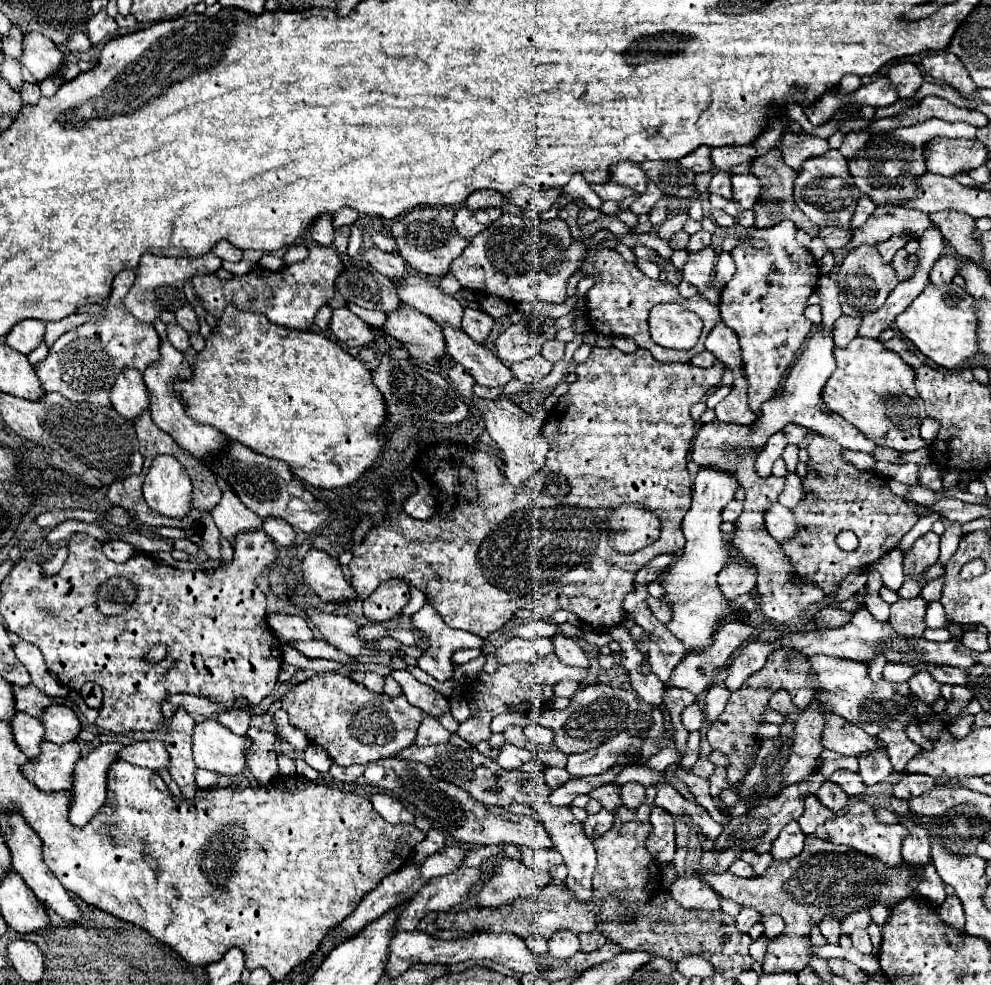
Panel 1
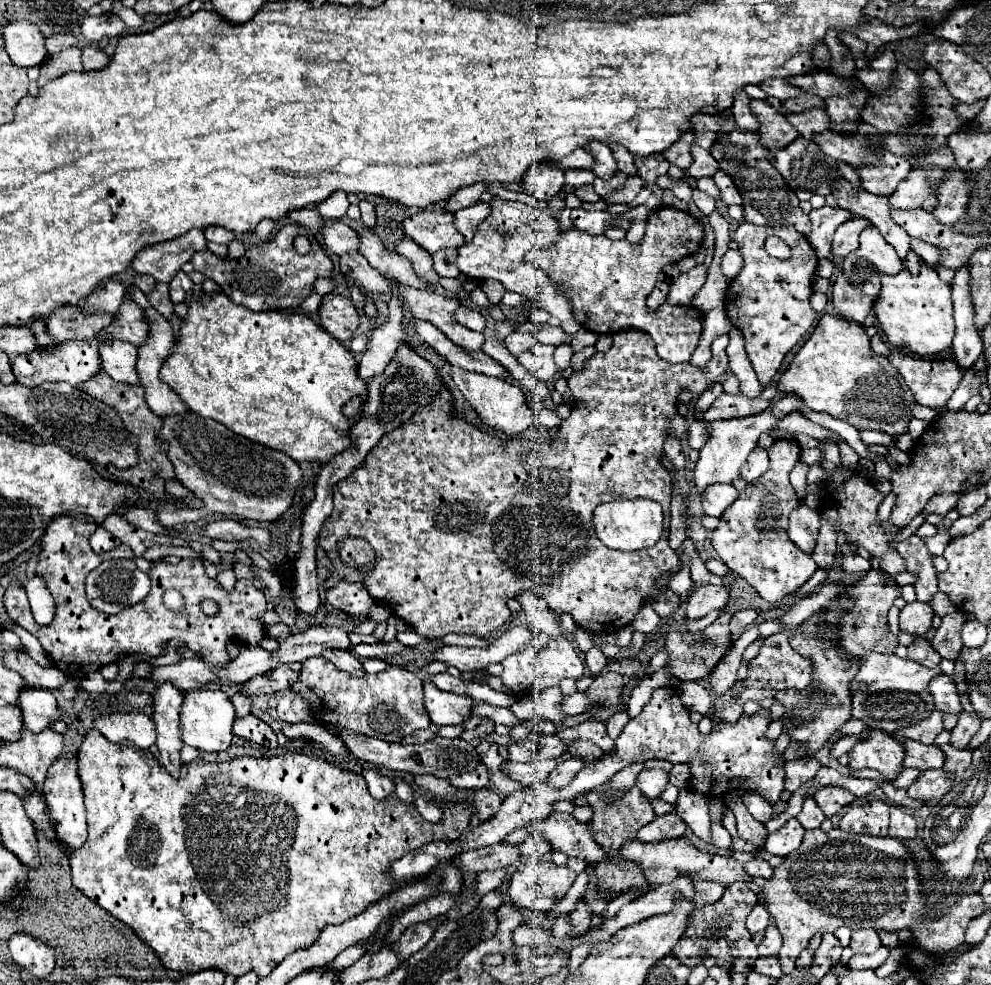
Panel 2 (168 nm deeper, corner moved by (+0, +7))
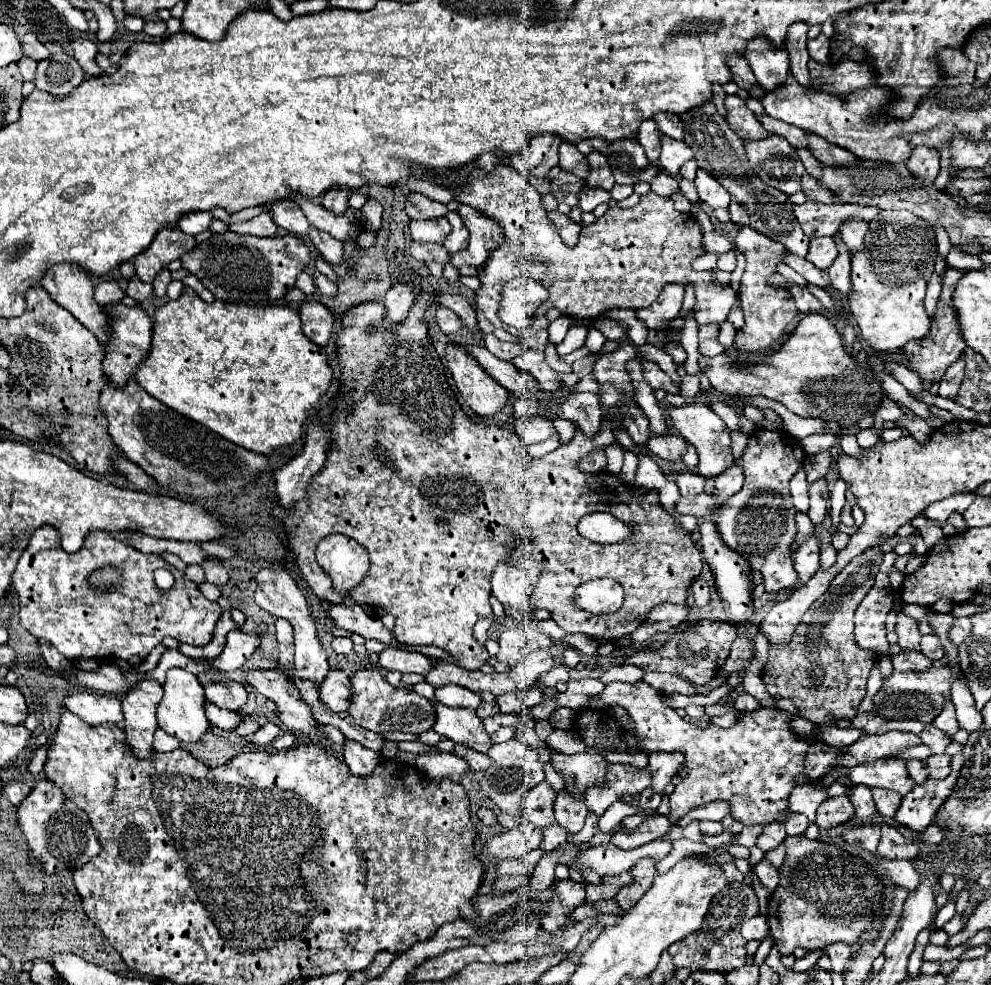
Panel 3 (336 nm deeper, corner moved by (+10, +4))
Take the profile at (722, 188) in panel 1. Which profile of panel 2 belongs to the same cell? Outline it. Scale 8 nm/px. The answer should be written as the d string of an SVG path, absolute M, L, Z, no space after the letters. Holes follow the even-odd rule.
M692 144L690 154L692 154L692 164L688 168L684 168L684 174L690 176L690 178L698 180L698 178L704 178L704 176L712 176L720 168L718 162L710 156L710 152L700 148L698 144Z

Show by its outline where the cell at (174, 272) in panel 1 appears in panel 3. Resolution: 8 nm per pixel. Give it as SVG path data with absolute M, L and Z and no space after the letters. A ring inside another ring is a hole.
M160 229L152 245L134 259L138 279L144 283L152 283L160 269L168 267L172 261L180 259L194 247L196 239L192 235L186 235L180 229Z

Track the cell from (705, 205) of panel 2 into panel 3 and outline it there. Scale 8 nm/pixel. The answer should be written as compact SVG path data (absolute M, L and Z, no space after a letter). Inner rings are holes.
M658 173L658 175L652 179L650 187L652 187L652 191L656 191L656 195L660 195L660 197L672 197L676 191L680 191L678 179L668 177L666 173Z

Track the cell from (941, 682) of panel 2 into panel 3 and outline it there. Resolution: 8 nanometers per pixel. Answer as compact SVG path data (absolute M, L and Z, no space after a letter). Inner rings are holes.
M944 701L944 709L940 711L940 715L932 721L932 725L936 725L938 729L954 735L958 731L958 721L956 721L956 715L954 715L954 705L952 701Z

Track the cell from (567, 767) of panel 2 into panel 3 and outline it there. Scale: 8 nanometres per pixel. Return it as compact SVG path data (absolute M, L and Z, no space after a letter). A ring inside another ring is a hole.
M538 783L536 787L532 787L524 799L524 811L522 817L530 823L534 823L536 827L548 827L554 823L554 805L556 799L556 791L546 783Z

